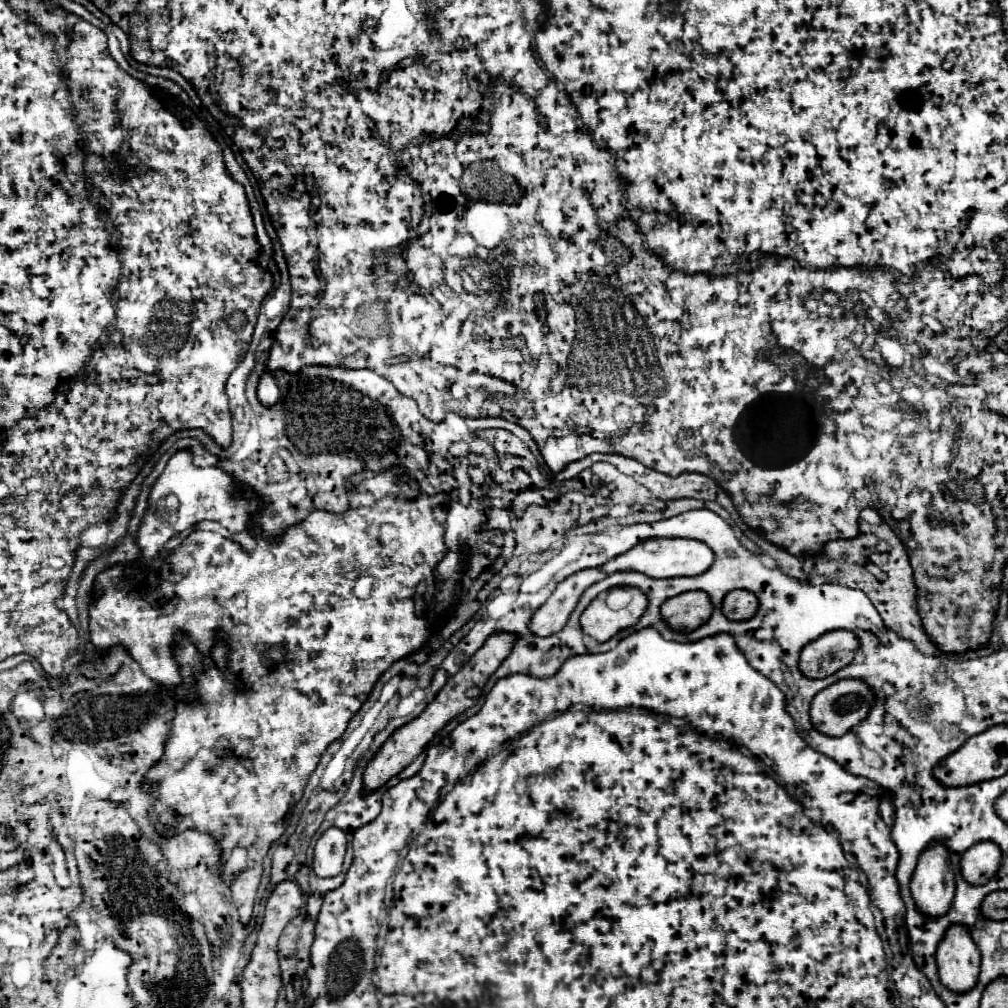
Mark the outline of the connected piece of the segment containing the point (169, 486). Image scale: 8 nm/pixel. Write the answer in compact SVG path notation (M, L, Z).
M185 450L177 452L167 462L165 472L151 490L149 504L149 510L153 510L157 518L153 518L153 522L145 522L143 518L139 530L141 534L145 534L145 526L157 526L157 522L161 522L161 538L165 540L177 536L187 528L193 528L197 522L203 520L217 521L229 532L245 532L249 528L249 514L259 508L259 502L251 494L251 490L247 490L247 494L239 494L239 490L235 490L233 478L219 468L195 468L191 452Z

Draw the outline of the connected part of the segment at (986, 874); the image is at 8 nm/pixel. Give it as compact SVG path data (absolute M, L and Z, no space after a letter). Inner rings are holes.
M991 840L977 842L961 856L963 878L975 886L989 882L997 874L1001 866L1001 858L1003 858L1001 848L995 842Z

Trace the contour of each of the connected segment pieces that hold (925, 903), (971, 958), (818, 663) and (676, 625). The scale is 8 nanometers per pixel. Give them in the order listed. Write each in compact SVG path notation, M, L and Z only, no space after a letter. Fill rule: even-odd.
M931 842L921 852L911 880L911 894L927 916L943 916L949 910L955 896L955 874L945 844Z
M949 926L937 946L935 958L939 968L939 980L945 988L961 994L969 992L977 984L981 954L967 926Z
M849 630L825 632L801 652L799 670L807 678L827 678L853 662L859 638Z
M703 590L683 592L665 600L661 606L661 616L677 632L693 632L695 628L703 626L711 614L713 604L709 600L709 594L705 594Z

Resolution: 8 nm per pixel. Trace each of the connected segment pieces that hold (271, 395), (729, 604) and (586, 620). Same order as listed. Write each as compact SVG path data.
M265 372L259 376L257 398L261 400L263 406L273 406L277 402L277 392L273 392L273 382L265 382Z
M733 590L723 600L723 614L729 620L749 620L759 608L759 600L749 590Z
M633 590L633 600L623 610L611 610L605 604L605 592L599 594L583 612L581 616L581 628L585 634L593 636L599 642L607 642L611 636L615 636L619 630L635 626L637 620L647 610L649 600L645 592Z

